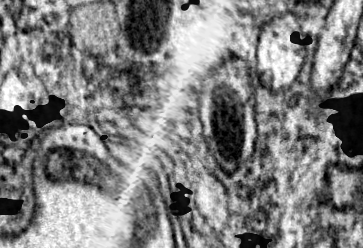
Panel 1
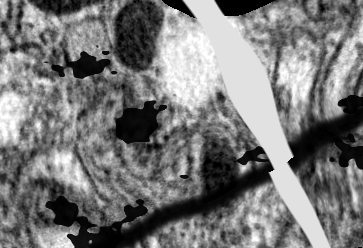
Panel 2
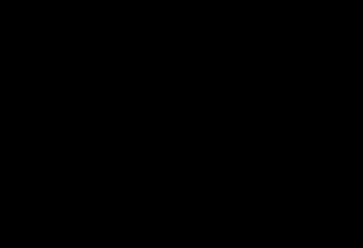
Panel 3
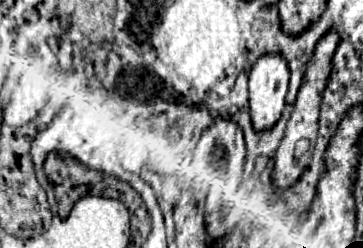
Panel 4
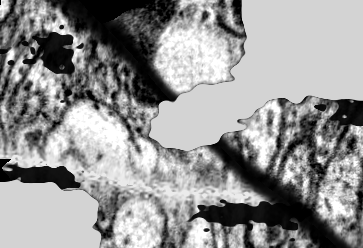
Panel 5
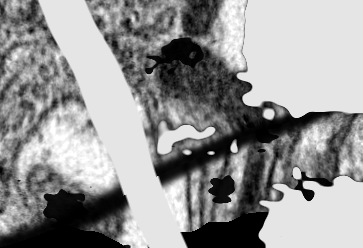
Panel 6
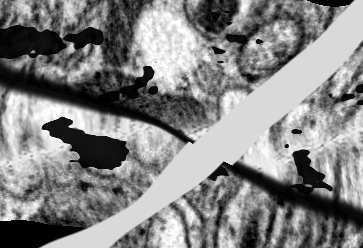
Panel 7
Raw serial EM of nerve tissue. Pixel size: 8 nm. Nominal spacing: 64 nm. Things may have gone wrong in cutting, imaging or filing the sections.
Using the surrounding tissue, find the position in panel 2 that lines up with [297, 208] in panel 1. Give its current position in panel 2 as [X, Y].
[264, 202]

